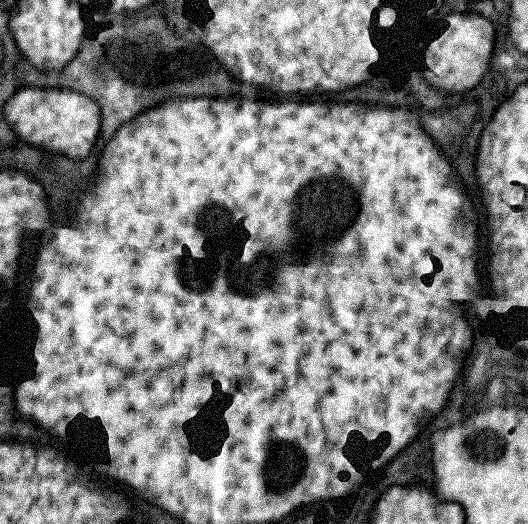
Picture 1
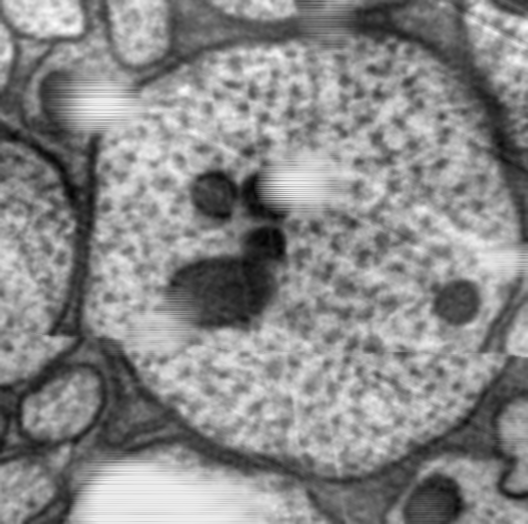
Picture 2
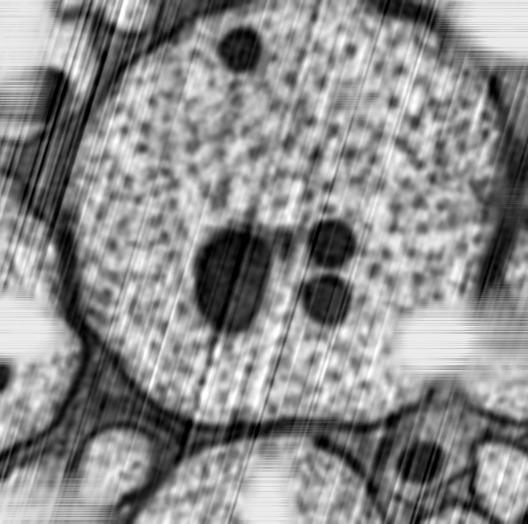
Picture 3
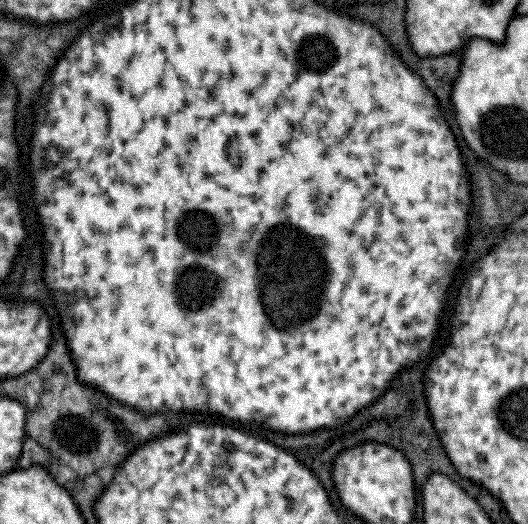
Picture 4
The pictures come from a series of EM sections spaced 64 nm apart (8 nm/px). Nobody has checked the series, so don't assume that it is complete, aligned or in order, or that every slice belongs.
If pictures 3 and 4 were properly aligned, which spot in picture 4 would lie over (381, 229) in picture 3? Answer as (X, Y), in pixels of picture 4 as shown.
(153, 211)

